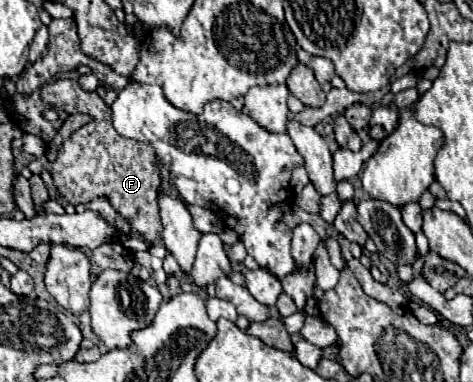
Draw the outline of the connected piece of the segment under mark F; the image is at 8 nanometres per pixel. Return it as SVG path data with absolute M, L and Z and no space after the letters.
M54 80L50 84L44 84L40 96L46 104L62 108L68 114L84 112L92 116L92 120L82 130L76 130L62 144L58 158L52 164L47 162L44 165L44 169L52 174L58 192L72 206L90 202L98 196L108 196L110 204L130 222L132 230L140 232L150 242L160 242L162 224L158 216L156 196L162 178L158 158L156 152L152 152L152 146L120 136L112 128L112 110L96 92L86 92L76 80Z

